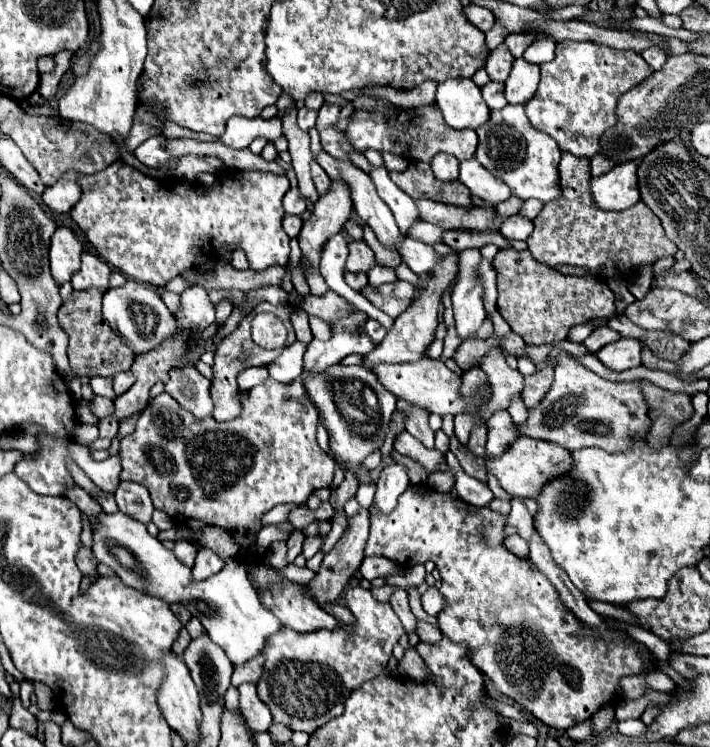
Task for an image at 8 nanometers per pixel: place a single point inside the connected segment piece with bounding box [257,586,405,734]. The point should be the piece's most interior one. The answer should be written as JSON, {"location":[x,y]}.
{"location":[306,679]}

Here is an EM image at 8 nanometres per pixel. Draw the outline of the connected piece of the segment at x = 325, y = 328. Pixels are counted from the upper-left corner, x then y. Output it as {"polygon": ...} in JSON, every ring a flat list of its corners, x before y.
{"polygon":[[310,316,309,324,314,338,327,341,331,338,331,330,327,323,318,317]]}

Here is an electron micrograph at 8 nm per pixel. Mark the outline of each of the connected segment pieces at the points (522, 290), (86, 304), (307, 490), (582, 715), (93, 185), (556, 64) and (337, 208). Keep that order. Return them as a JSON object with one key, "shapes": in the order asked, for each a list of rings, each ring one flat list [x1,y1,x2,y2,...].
{"shapes":[[[499,250,495,256,495,270,497,270,497,288,499,288,499,298,497,298,497,310,505,318,505,322,511,326,513,332,517,332,527,344,549,344,555,340,565,340,567,332,571,326,583,324,595,314,605,314,603,318,615,318,617,308,613,304,613,292,609,286,595,276,563,276,557,270,549,268,547,264,537,262,529,250]],[[87,288,87,290,73,290,69,300,59,310,59,324,69,336,69,362,77,376,103,376,109,378,117,372,131,370,133,364,133,350,123,344,123,340,117,336,117,332,109,326,109,322,101,314,101,298,103,292,99,288]],[[297,378,291,386,269,380,267,384,249,390,249,396,243,398,241,404,241,416,231,422,197,420,191,416,191,412,179,408,179,404,167,396,167,392,159,394,143,410,141,418,137,420,137,428,121,440,121,480,143,484,149,490,155,508,175,510,175,514,181,518,199,518,231,530,241,546,237,560,257,562,265,556,265,550,259,552,255,546,261,516,277,504,305,504,313,490,327,488,331,484,337,464,317,444,317,408,311,404,301,378]],[[411,484,401,496,399,496,399,502,395,506,393,512,389,514,383,514,375,504,371,504,369,508,371,512,371,534,369,534,369,540,367,540,367,548,365,548,365,556,385,556,401,566,411,566,411,564,425,564,427,560,433,560,441,572,441,592,443,596,447,598,447,608,443,608,443,612,439,612,437,620,439,620,439,628,443,632,443,636,447,636,451,642,455,644,467,644,467,658,471,660,471,664,475,668,479,668,491,682,493,682,493,688,515,700,517,704,521,704,531,716,535,716,537,720,541,720,543,724,547,724,549,728,555,728,555,730,567,730,575,724,581,724,585,722,587,718,591,718,603,704,607,702,615,702,617,698,617,684,619,684,619,678,625,676,625,674,639,674,643,670,643,654,647,654,649,650,637,642,637,648,635,648,635,640,631,640,631,644,607,644,605,640,599,640,599,636,595,636,589,628,583,628,583,624,579,624,579,620,575,620,575,616,571,616,571,612,567,612,567,608,563,608,563,602,559,600,559,594,555,592,555,588,551,588,551,582,545,580,545,576,535,570,535,566,527,560,521,560,517,558,515,554,511,554,501,542,505,538,505,520,507,516,503,514,497,514,489,508,477,508,477,506,471,506,463,500,457,500,453,498,451,494,429,494,429,486,415,486]],[[117,160,103,172,81,176,83,194,69,214,109,264,133,280,141,280,151,286,163,286,179,272,191,268,195,256,213,256,223,244,229,244,231,248,243,248,251,270,265,270,273,264,285,266,289,260,289,236,281,228,281,220,285,216,281,200,289,186,291,184,287,176,261,170,241,172,229,168,217,174,217,182,213,186,189,184,183,180,157,180,125,164,123,160]],[[563,40,557,42,555,50,555,60,541,64,541,82,535,92,535,96,525,104,527,116,535,128,541,132,547,132,561,150,571,152,575,156,587,156,591,158,593,154,599,152,599,136,615,124,615,106,621,94,643,82,651,74,651,68,647,62,631,50,613,50,607,46,591,44,591,42,575,42,575,40]],[[333,180,331,182,331,188,325,194,321,194,319,200,315,202,315,208,313,208,311,218,303,224,303,230,301,230,301,234,299,234,297,240,299,240,299,246,303,250,303,256,311,264,311,272,307,272,307,284,311,288,311,294,315,294,315,296,323,296,323,294,329,292,327,282,317,272,319,270,319,248,323,246,323,240,327,240,327,236,331,236,331,234,335,234,337,230,343,228,343,224,349,220,351,212,353,212,353,200,351,200,349,186,343,180]]]}

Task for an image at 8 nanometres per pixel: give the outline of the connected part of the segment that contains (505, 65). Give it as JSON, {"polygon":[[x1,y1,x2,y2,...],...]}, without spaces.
{"polygon":[[501,44,499,48,495,48,489,56,487,56,487,62,485,62,485,70,489,74,491,80,495,82,505,82,511,74,511,68,513,68,513,56,511,52]]}

